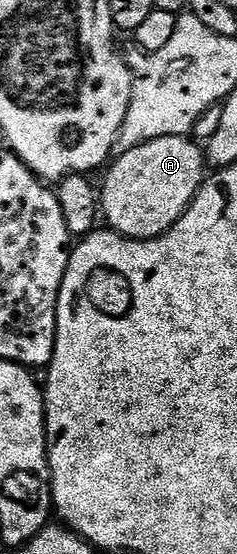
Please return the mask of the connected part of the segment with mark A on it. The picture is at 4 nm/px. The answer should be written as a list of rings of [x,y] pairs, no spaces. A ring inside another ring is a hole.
[[[188,135],[150,139],[119,154],[107,166],[106,172],[104,190],[102,187],[98,196],[103,220],[108,220],[105,221],[107,228],[124,237],[145,241],[162,236],[182,219],[205,179],[206,153]]]

